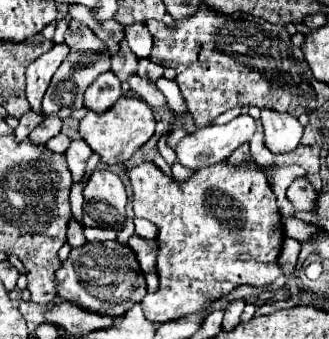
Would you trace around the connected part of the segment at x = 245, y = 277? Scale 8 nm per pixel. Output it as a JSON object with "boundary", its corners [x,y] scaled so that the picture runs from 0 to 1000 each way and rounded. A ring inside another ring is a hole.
{"boundary":[[[772,469],[729,487],[669,475],[657,487],[596,499],[571,534],[535,534],[523,516],[505,516],[486,493],[444,475],[413,493],[389,493],[389,522],[407,563],[407,640],[438,640],[480,670],[474,705],[486,717],[486,746],[474,794],[486,811],[486,853],[474,864],[450,864],[426,894],[456,947],[498,953],[559,935],[559,923],[596,923],[596,912],[614,912],[638,882],[693,870],[717,841],[802,847],[857,811],[839,782],[863,705],[857,640],[839,611],[827,552]]]}

